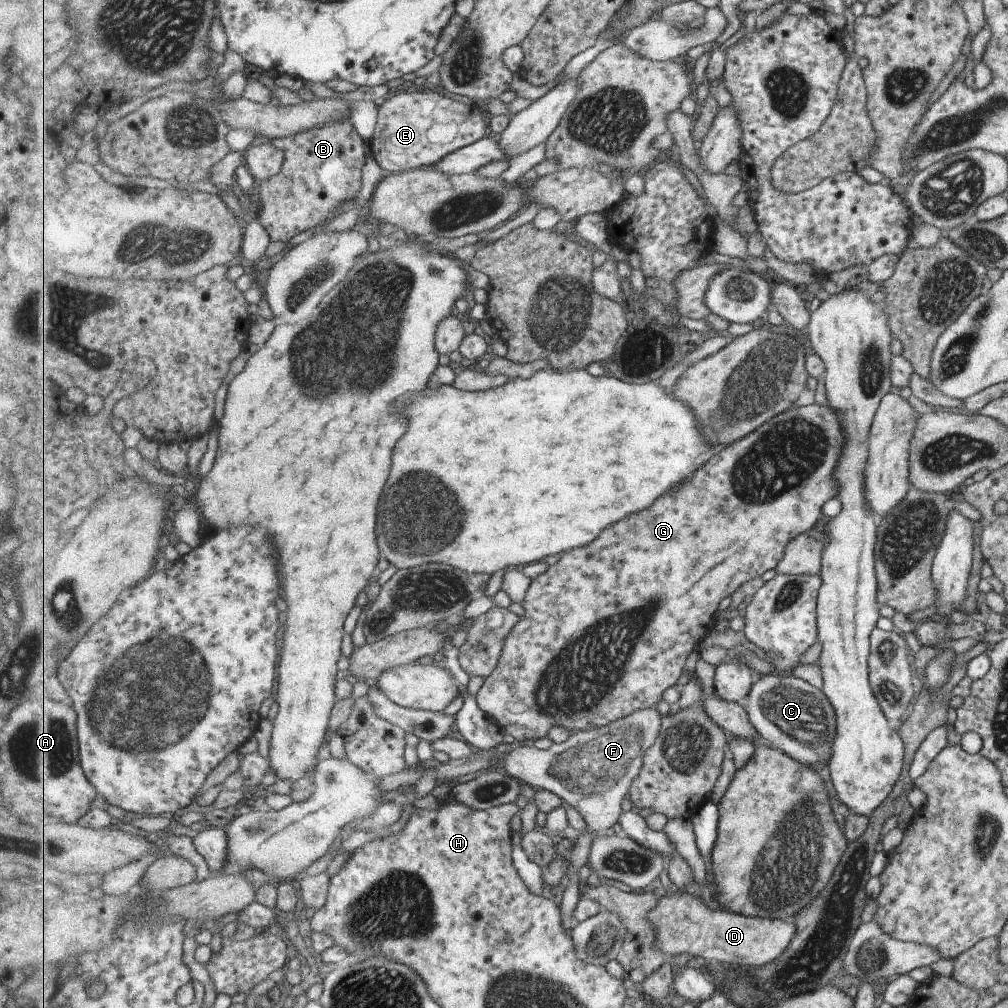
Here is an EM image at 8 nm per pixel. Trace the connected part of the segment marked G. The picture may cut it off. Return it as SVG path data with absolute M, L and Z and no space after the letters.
M810 404L801 408L793 408L779 413L768 421L761 429L746 436L742 441L729 445L708 461L706 466L698 470L698 474L674 490L660 498L650 510L642 514L632 514L622 522L616 522L598 540L594 540L584 548L565 553L560 561L548 568L543 575L533 580L526 601L523 603L524 615L506 640L506 648L496 672L485 680L477 694L480 708L489 715L499 728L516 738L517 743L549 736L553 726L566 726L568 730L584 732L588 728L604 728L644 709L654 708L664 700L668 688L677 686L684 676L688 658L697 652L700 644L715 628L720 615L720 604L724 598L736 594L742 586L752 580L762 578L768 570L777 569L786 556L786 548L794 538L806 534L818 522L818 510L828 498L838 496L838 482L834 476L834 468L838 466L838 458L842 458L842 446L846 438L842 432L842 422L838 422L838 414L826 404Z

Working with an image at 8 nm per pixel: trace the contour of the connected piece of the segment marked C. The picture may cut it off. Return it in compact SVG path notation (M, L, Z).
M780 675L764 676L756 681L756 684L745 701L746 708L750 712L750 718L756 726L756 730L765 738L780 738L783 732L786 738L800 740L802 746L776 746L782 748L796 758L802 764L814 766L817 762L828 764L832 758L834 748L834 738L836 738L836 712L832 702L828 700L826 694L802 680L793 676L781 677Z

